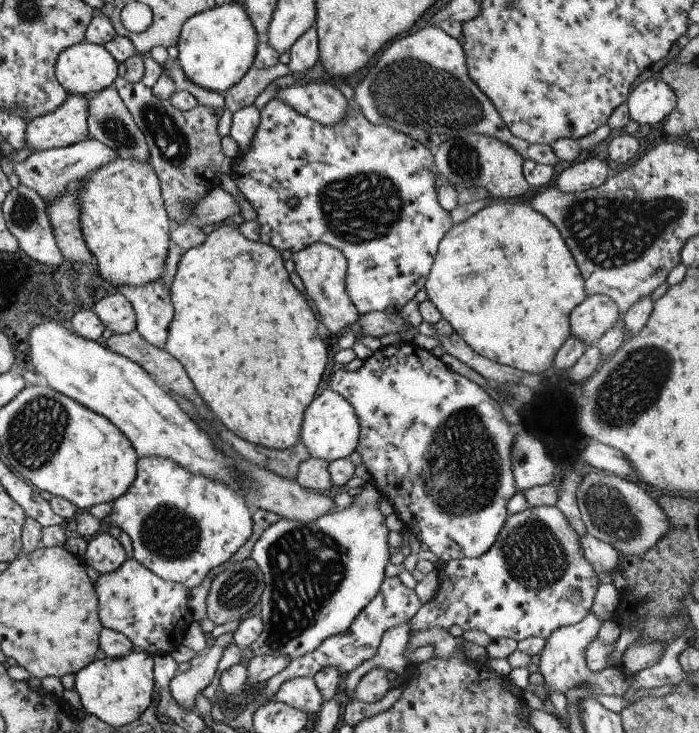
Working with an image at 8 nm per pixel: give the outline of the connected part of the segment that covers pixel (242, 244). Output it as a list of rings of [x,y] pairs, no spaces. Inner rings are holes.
[[[221,224],[218,228],[212,230],[205,236],[204,241],[199,246],[184,251],[178,260],[170,286],[173,318],[167,327],[167,340],[165,340],[164,348],[171,357],[181,364],[198,396],[205,402],[207,408],[213,412],[213,416],[220,424],[223,424],[229,432],[233,432],[237,438],[243,438],[243,440],[247,440],[251,444],[273,450],[285,450],[285,448],[298,443],[304,410],[316,397],[317,385],[327,364],[327,350],[322,341],[322,331],[317,331],[317,325],[320,322],[315,319],[303,294],[299,290],[295,290],[293,284],[289,281],[287,271],[283,267],[284,257],[284,254],[268,244],[245,239],[237,229],[227,224]]]

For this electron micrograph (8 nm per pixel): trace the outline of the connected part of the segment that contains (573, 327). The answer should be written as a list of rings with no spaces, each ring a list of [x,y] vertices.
[[[594,294],[586,296],[571,310],[568,317],[571,336],[590,347],[615,326],[621,314],[610,298]]]

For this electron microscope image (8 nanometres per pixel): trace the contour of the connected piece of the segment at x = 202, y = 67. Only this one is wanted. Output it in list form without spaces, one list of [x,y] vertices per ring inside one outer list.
[[[226,1],[190,16],[181,26],[177,39],[177,62],[185,78],[205,90],[225,92],[236,85],[252,65],[257,50],[256,32],[243,4]]]

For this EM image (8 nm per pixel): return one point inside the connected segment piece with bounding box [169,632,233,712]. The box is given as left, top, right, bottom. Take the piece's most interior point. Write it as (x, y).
(184, 686)

